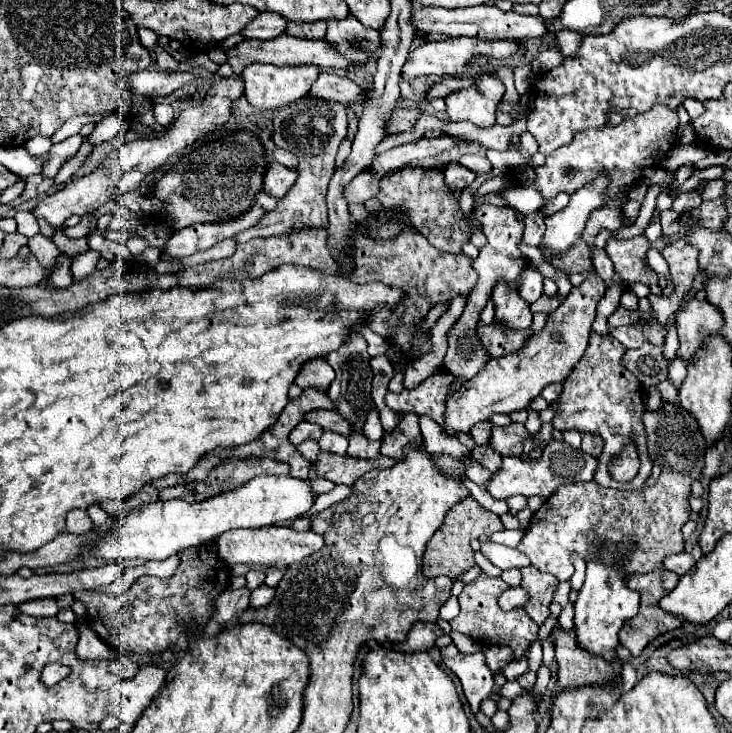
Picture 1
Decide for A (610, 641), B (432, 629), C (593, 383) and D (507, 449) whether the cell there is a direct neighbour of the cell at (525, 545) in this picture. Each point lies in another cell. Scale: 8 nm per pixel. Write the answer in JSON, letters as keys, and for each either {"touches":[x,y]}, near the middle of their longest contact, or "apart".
{"A":{"touches":[620,570]},"B":"apart","C":{"touches":[645,438]},"D":"apart"}

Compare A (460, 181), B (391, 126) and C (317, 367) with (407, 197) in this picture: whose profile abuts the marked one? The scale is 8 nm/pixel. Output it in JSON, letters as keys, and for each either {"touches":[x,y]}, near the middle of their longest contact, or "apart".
{"A":{"touches":[444,180]},"B":"apart","C":"apart"}

